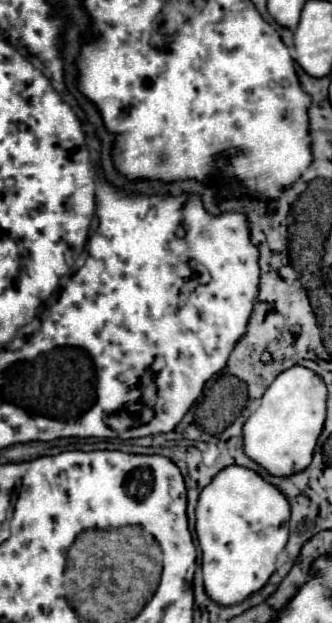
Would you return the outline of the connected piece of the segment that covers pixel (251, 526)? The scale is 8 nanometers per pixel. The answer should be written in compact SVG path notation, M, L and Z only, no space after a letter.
M237 464L227 466L199 494L195 518L197 518L195 532L203 552L203 566L201 566L203 582L205 582L205 592L209 594L211 600L215 600L221 606L231 606L245 600L249 594L257 592L267 584L269 576L275 572L277 554L285 548L289 536L287 498L283 498L283 494L273 484L269 484L255 470L249 470L245 466Z

